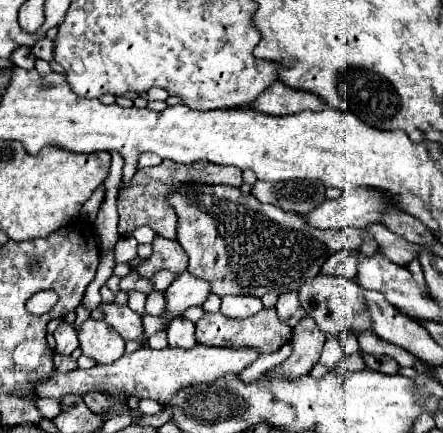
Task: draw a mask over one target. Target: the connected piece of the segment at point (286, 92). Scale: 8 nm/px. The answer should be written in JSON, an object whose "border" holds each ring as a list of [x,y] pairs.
{"border":[[[274,82],[268,90],[262,92],[262,96],[250,108],[256,108],[258,112],[268,112],[272,116],[284,116],[304,110],[320,112],[326,108],[326,104],[320,96],[312,92],[294,90],[282,82]]]}

